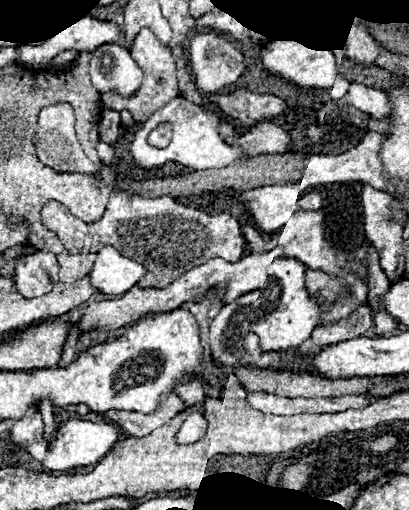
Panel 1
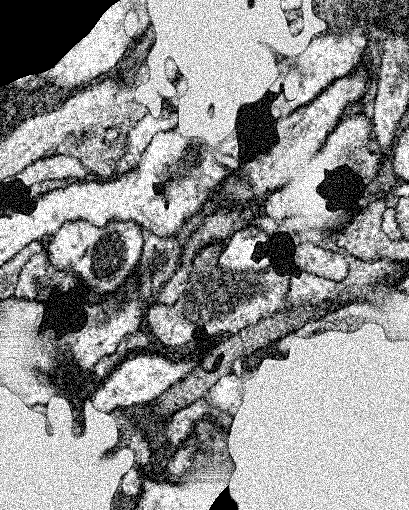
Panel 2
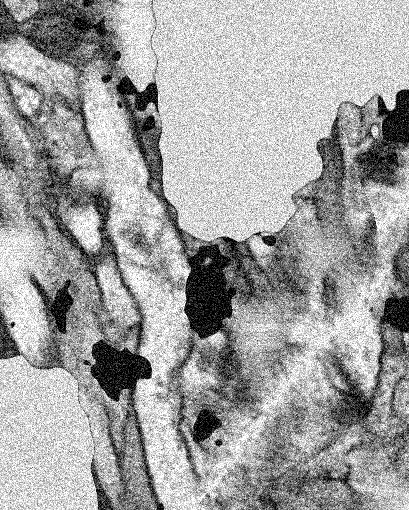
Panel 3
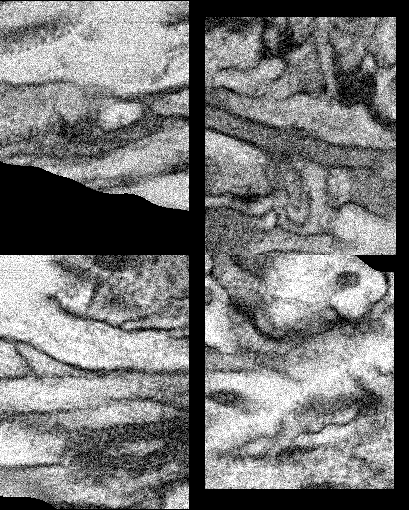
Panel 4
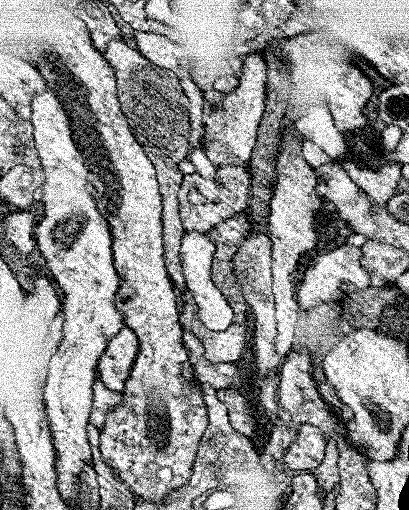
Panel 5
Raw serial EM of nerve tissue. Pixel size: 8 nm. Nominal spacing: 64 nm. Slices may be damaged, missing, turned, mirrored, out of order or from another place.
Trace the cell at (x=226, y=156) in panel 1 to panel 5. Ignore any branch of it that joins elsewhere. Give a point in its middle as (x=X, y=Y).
(x=322, y=282)

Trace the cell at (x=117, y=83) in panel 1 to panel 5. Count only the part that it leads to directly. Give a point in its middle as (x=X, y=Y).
(x=404, y=208)

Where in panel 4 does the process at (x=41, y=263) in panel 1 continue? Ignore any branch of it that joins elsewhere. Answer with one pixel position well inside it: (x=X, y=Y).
(x=266, y=223)

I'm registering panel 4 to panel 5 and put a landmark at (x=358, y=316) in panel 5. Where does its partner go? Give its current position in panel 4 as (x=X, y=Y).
(x=238, y=289)

